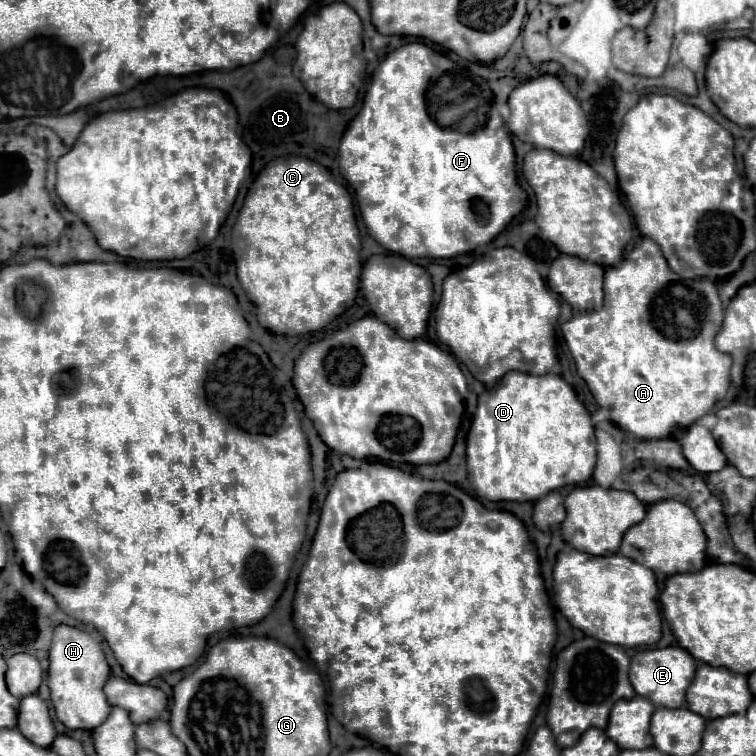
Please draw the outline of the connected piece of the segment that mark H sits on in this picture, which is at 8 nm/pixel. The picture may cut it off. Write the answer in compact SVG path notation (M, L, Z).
M59 625L53 633L53 645L49 649L49 673L47 673L47 685L51 689L51 703L55 707L57 719L67 729L95 729L109 717L111 705L105 699L103 685L111 675L109 663L105 659L105 653L101 649L101 643L95 641L89 633Z

